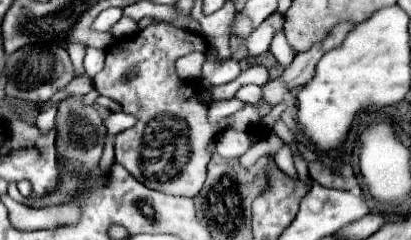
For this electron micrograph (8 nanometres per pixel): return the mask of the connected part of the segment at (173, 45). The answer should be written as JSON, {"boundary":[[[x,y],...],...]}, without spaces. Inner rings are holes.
{"boundary":[[[157,22],[131,38],[113,42],[105,52],[105,68],[93,78],[95,90],[101,96],[109,96],[123,106],[123,112],[137,116],[133,128],[115,136],[115,162],[127,168],[129,174],[147,188],[193,198],[205,182],[207,162],[211,158],[207,144],[217,130],[209,126],[207,106],[197,100],[193,86],[181,84],[173,68],[177,58],[193,50],[205,52],[205,48],[207,42],[203,36],[167,22]],[[127,70],[137,72],[135,80],[123,80]]]}

